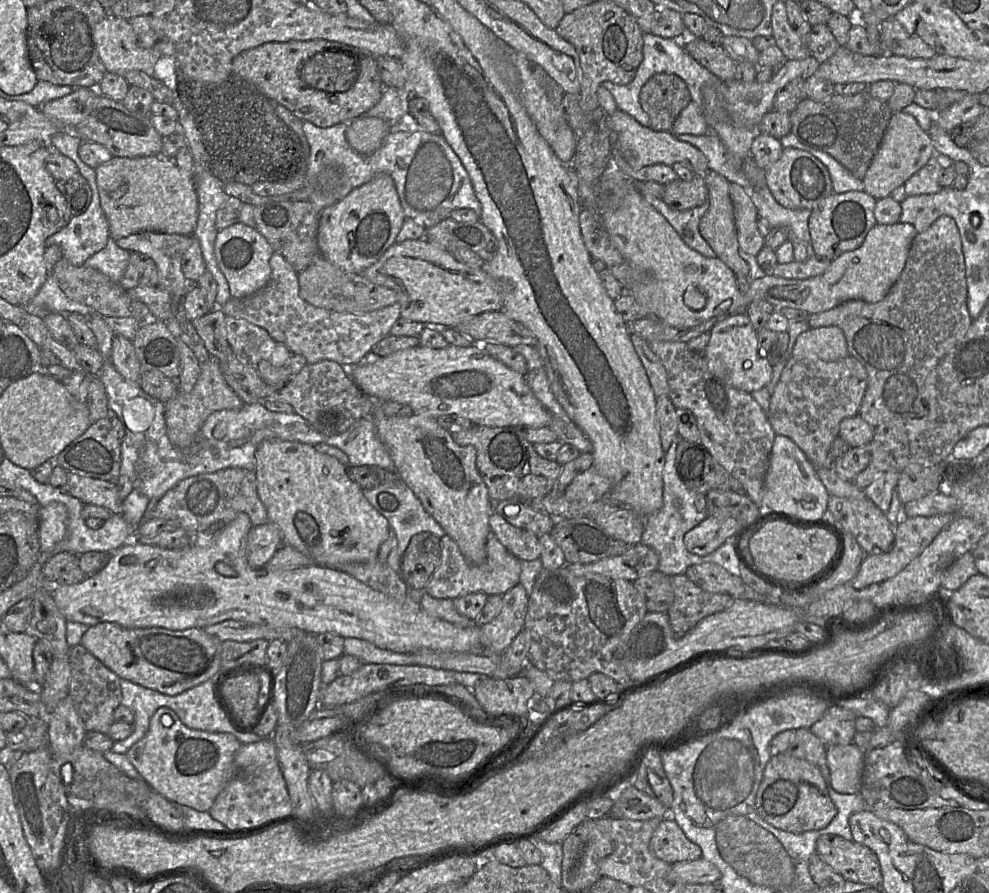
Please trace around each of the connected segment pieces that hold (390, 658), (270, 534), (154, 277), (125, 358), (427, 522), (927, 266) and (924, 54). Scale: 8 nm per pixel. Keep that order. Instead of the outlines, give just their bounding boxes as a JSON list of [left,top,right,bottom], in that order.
[[343,638,413,664],[246,522,284,569],[118,252,159,291],[109,335,142,385],[364,475,446,557],[808,215,973,428],[880,18,937,59]]

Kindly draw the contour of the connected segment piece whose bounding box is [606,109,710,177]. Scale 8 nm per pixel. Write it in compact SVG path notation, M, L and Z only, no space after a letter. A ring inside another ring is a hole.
M616 110L611 115L606 115L606 126L617 135L616 151L634 170L653 164L673 166L677 162L689 164L696 176L704 177L710 170L705 155L689 143L678 140L671 132L655 131L641 125L629 114Z

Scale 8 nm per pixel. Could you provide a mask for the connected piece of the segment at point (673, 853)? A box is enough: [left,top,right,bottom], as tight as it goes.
[649,815,702,864]

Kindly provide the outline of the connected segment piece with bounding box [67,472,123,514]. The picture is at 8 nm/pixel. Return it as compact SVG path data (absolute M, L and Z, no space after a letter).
M68 472L69 491L84 504L104 507L114 514L123 514L123 501L115 482L88 478Z

